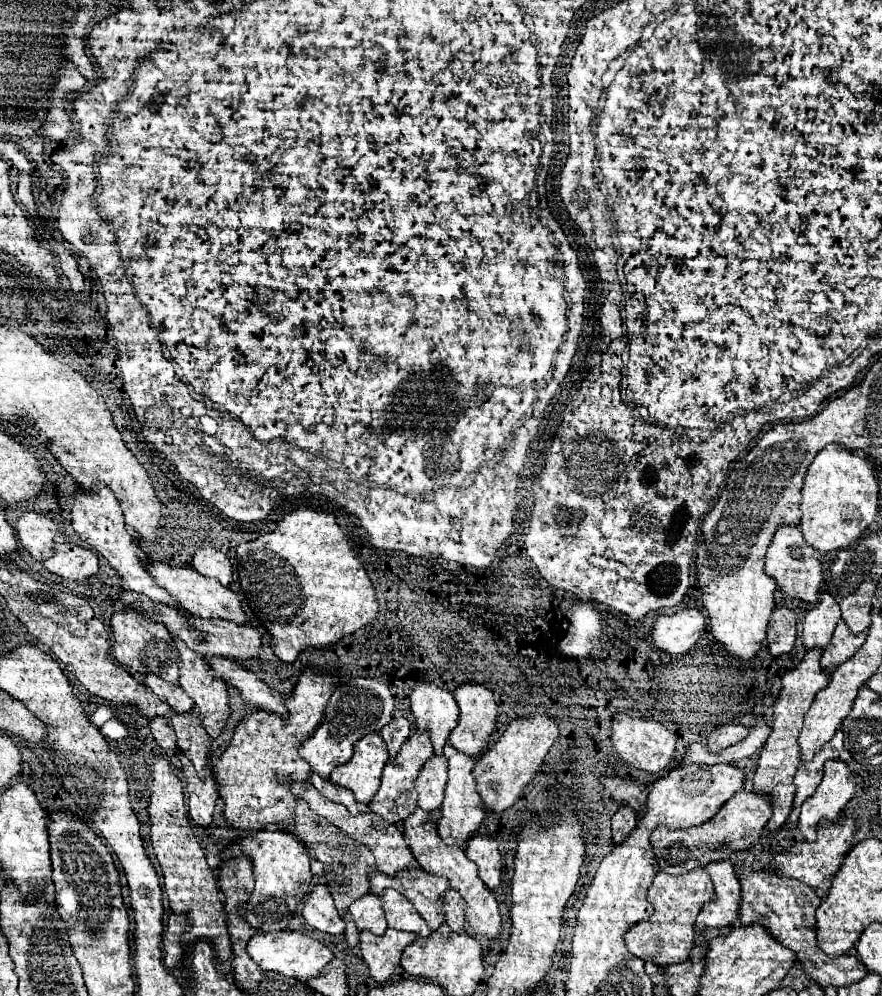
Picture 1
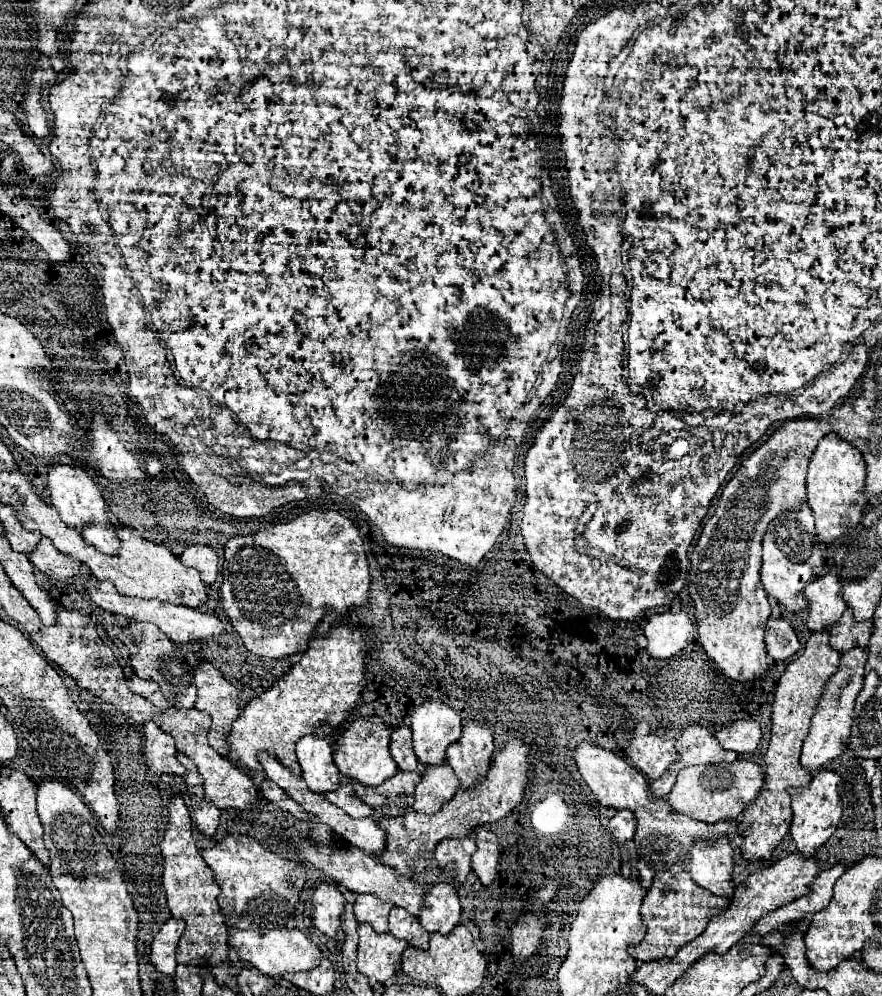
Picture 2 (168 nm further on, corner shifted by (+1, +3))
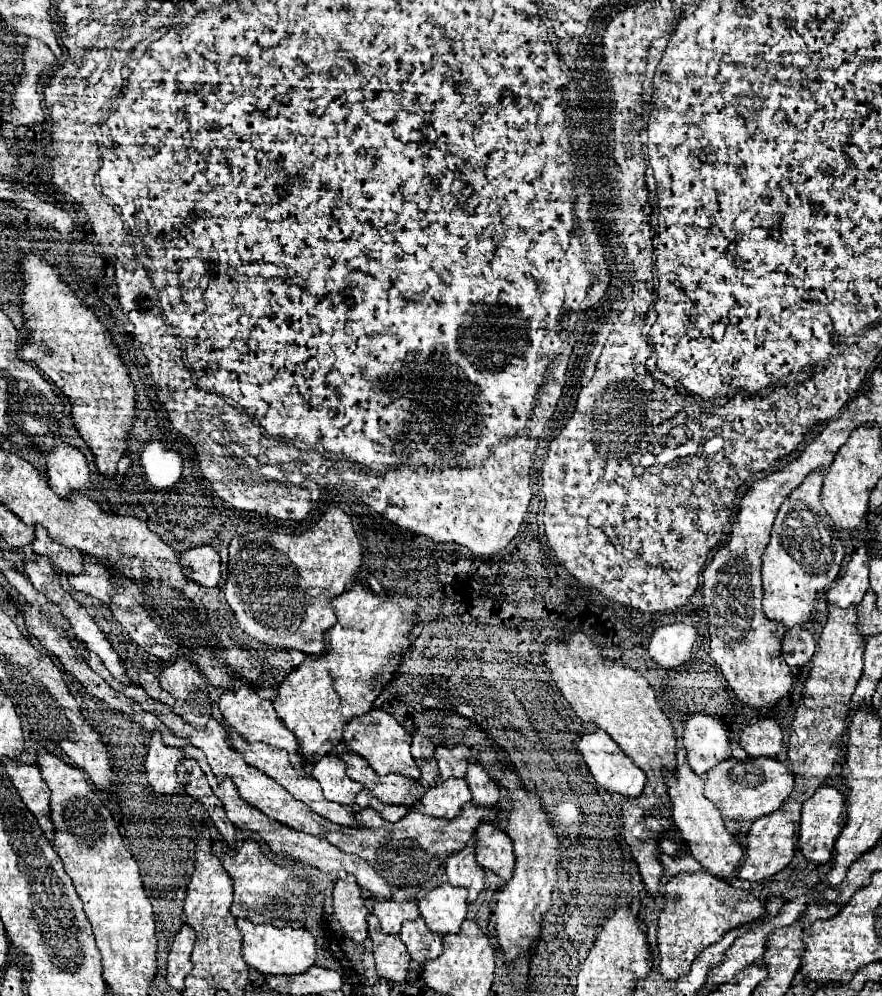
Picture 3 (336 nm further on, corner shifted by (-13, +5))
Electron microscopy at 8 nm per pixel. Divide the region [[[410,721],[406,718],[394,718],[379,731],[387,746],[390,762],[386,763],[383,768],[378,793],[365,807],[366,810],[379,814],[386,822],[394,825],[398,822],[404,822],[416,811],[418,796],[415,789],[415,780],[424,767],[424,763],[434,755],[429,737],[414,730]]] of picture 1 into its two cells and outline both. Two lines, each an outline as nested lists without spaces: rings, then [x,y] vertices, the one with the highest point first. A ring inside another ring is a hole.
[[[394,718],[379,731],[387,746],[390,758],[398,755],[404,743],[413,735],[414,727],[410,721],[406,718]]]
[[[414,730],[413,735],[404,743],[398,755],[390,758],[390,762],[384,766],[380,789],[378,789],[375,798],[372,798],[368,805],[366,805],[366,810],[379,814],[386,822],[394,825],[398,824],[398,822],[404,822],[406,818],[409,818],[417,809],[416,777],[418,777],[418,773],[424,767],[424,763],[433,755],[434,751],[429,737]]]

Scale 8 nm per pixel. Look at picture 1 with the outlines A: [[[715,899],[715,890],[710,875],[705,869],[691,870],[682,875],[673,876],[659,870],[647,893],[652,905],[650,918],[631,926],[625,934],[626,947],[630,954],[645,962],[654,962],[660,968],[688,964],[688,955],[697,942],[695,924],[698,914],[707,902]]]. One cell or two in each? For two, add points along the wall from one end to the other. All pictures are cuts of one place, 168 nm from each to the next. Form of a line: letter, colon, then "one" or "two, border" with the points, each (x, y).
A: one

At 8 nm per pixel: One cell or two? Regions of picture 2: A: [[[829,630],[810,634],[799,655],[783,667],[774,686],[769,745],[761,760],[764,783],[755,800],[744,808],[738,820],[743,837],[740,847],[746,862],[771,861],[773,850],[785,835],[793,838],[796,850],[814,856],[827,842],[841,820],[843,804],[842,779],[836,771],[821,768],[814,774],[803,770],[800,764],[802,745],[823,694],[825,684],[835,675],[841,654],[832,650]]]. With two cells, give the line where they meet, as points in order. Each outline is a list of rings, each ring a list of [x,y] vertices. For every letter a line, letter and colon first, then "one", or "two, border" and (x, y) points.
A: two, border (812, 774), (808, 784), (798, 789), (790, 802), (790, 833)

